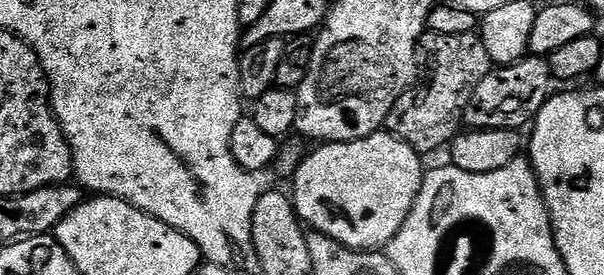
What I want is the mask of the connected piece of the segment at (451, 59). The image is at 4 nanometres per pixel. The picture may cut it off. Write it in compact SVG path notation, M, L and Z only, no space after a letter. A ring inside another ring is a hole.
M428 32L418 46L422 51L422 77L394 104L386 126L396 137L427 156L439 146L447 147L461 133L464 113L482 80L494 69L494 63L476 32L462 36Z

